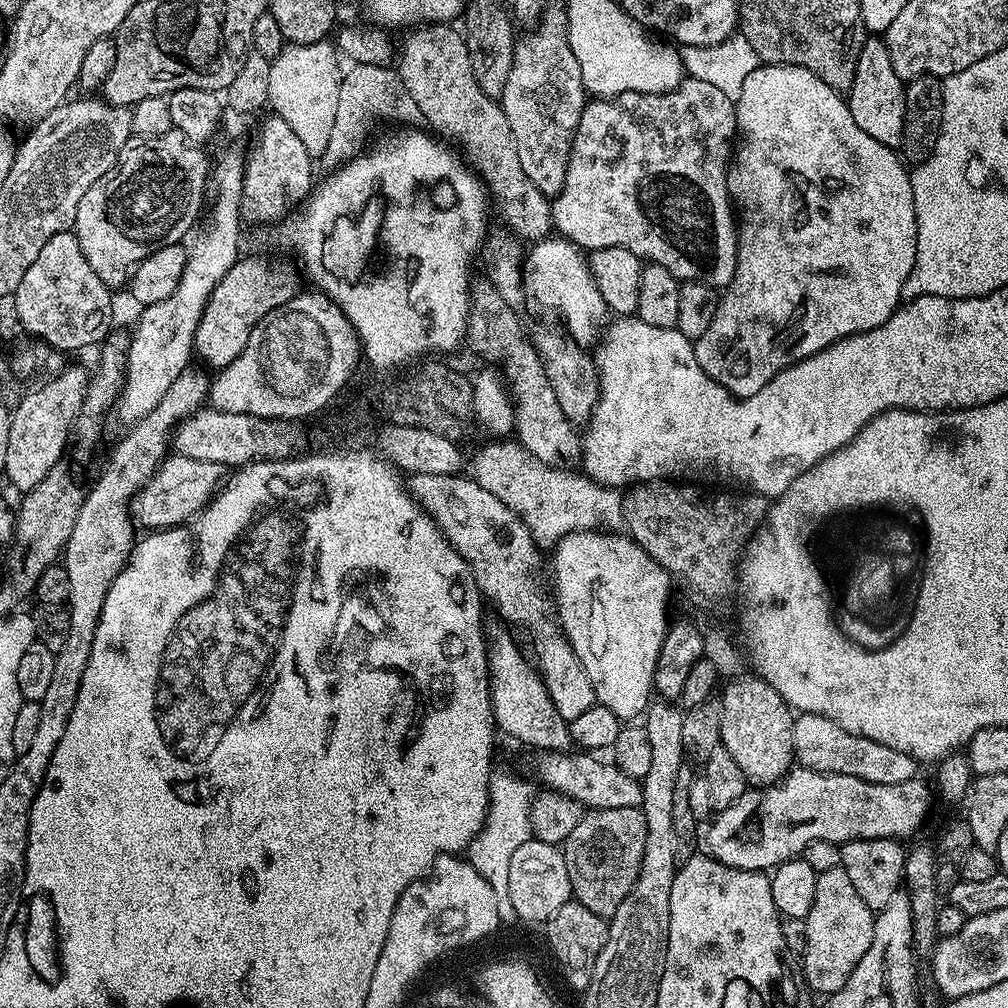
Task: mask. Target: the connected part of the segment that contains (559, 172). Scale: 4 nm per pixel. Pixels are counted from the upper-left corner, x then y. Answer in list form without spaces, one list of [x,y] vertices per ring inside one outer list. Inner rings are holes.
[[[549,3],[541,12],[539,20],[525,36],[516,41],[514,50],[514,66],[510,68],[510,79],[506,81],[506,90],[498,98],[500,109],[506,114],[506,122],[510,122],[510,131],[514,134],[514,142],[518,142],[518,159],[522,161],[522,170],[526,170],[526,178],[542,190],[542,194],[555,198],[566,182],[566,170],[572,153],[572,139],[582,118],[582,110],[586,103],[586,91],[583,84],[582,70],[574,51],[568,45],[568,24],[565,9],[558,3]]]

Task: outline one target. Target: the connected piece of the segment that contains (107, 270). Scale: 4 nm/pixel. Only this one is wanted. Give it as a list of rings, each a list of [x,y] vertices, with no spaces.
[[[175,130],[161,136],[136,138],[120,151],[118,162],[86,194],[82,194],[82,202],[78,202],[78,214],[74,231],[78,238],[78,246],[82,246],[82,254],[86,254],[86,262],[98,278],[110,290],[122,289],[132,278],[132,272],[150,254],[154,254],[163,244],[170,244],[171,236],[183,241],[187,232],[196,224],[200,216],[200,207],[205,207],[204,187],[210,184],[210,160],[204,157],[205,149],[195,144],[186,134]]]

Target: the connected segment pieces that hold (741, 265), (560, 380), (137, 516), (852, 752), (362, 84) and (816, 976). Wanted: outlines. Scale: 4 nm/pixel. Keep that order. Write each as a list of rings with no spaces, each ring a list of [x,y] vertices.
[[[761,63],[754,74],[746,78],[742,94],[734,103],[738,147],[728,169],[728,194],[738,213],[736,269],[734,278],[716,301],[713,321],[706,332],[694,340],[694,347],[698,366],[702,366],[702,370],[714,377],[727,392],[743,398],[758,394],[758,390],[762,390],[766,382],[770,382],[778,373],[799,360],[810,358],[815,352],[828,348],[834,342],[845,340],[848,336],[874,330],[894,315],[902,303],[902,286],[906,286],[906,278],[910,278],[910,270],[914,270],[916,215],[912,177],[897,149],[882,146],[882,142],[870,138],[866,130],[861,130],[858,122],[854,122],[854,114],[850,114],[847,99],[826,86],[822,78],[810,74],[810,70],[797,64]]]
[[[550,324],[537,330],[534,347],[544,364],[550,386],[558,398],[558,406],[562,406],[562,414],[566,414],[573,426],[587,425],[600,397],[600,373],[596,371],[595,359],[589,353],[587,356],[584,353],[587,351],[567,331],[558,326],[554,328]]]
[[[179,454],[169,455],[132,501],[130,512],[135,523],[139,527],[141,524],[144,530],[159,530],[175,528],[176,525],[191,520],[193,516],[203,512],[204,505],[216,495],[221,483],[220,472],[221,465],[214,462],[186,458]]]
[[[801,712],[795,717],[794,750],[795,763],[815,772],[862,778],[875,784],[901,784],[918,776],[918,762],[910,754],[902,754],[902,750],[890,750],[890,746],[882,746],[882,742],[870,742],[870,738],[850,734],[842,730],[838,722],[830,722],[830,718],[822,718],[813,712]]]
[[[352,64],[344,73],[338,92],[338,105],[328,145],[320,157],[327,170],[335,170],[360,154],[365,140],[376,120],[400,122],[402,126],[417,125],[423,116],[414,98],[401,82],[399,73],[391,67]]]
[[[844,868],[818,872],[816,877],[818,887],[814,893],[814,906],[810,906],[810,914],[803,921],[806,946],[802,953],[802,975],[813,993],[831,994],[846,986],[846,978],[854,974],[854,966],[858,966],[858,962],[862,962],[862,954],[870,950],[876,918],[872,908],[862,902],[858,890],[854,890]]]

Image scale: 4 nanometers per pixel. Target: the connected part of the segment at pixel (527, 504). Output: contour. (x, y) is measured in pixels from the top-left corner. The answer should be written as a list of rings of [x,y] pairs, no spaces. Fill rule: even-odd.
[[[510,438],[503,440],[489,441],[488,445],[482,447],[474,456],[471,457],[470,475],[484,490],[494,494],[501,499],[510,510],[522,518],[537,544],[544,548],[555,547],[561,538],[576,532],[587,531],[617,531],[623,527],[623,514],[621,502],[623,495],[615,488],[608,488],[604,485],[592,481],[587,475],[570,474],[568,470],[547,465],[535,458],[520,442]]]

